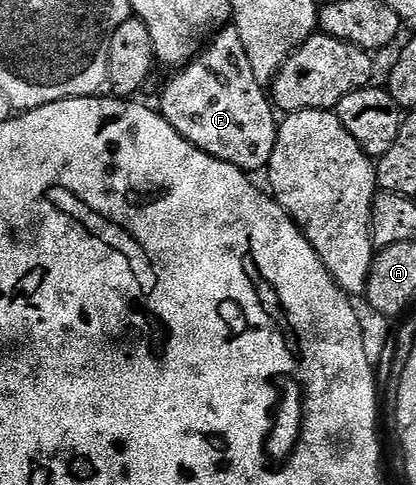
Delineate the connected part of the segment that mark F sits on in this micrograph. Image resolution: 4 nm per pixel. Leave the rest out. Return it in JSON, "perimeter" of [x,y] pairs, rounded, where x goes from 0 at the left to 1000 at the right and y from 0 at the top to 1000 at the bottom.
{"perimeter":[[[565,49],[541,54],[450,136],[425,142],[416,153],[423,155],[397,173],[394,188],[385,194],[380,225],[387,239],[486,313],[524,330],[543,330],[543,338],[563,338],[589,355],[632,353],[659,313],[668,235],[637,179],[611,165],[611,140],[601,140],[591,91],[582,91],[582,74],[572,74]]]}

